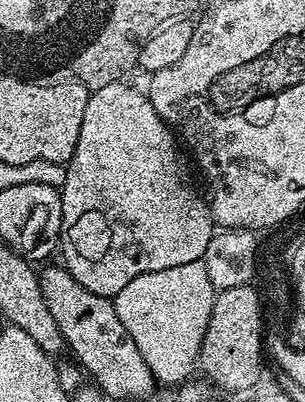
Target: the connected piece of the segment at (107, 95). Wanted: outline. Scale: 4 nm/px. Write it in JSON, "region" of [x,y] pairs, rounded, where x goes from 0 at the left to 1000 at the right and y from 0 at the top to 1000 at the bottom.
{"region":[[[390,199],[364,206],[361,214],[295,229],[285,266],[272,276],[272,316],[259,316],[259,346],[246,356],[246,386],[233,386],[233,396],[213,410],[213,450],[193,465],[207,505],[193,629],[197,637],[213,637],[207,664],[246,697],[272,704],[285,724],[361,744],[380,741],[384,729],[403,724],[416,704],[430,704],[430,694],[456,694],[456,684],[495,674],[548,674],[548,664],[600,664],[600,654],[639,654],[662,647],[679,624],[679,604],[692,604],[705,577],[705,552],[675,493],[662,483],[656,490],[633,473],[633,460],[620,453],[620,430],[607,423],[603,405],[593,403],[597,373],[587,368],[584,343],[508,276],[485,239],[466,224],[459,231],[456,224],[433,221],[430,214],[410,209],[407,199]]]}

